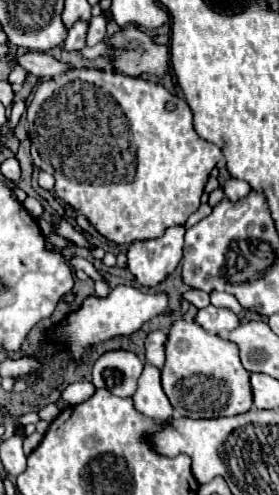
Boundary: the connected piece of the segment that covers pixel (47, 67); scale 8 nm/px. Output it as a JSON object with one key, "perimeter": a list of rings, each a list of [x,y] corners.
{"perimeter":[[[43,51],[21,53],[17,57],[17,61],[19,61],[21,67],[25,67],[29,73],[33,73],[37,77],[57,77],[57,75],[61,75],[61,73],[71,69],[69,63],[59,61],[59,59],[43,53]]]}

